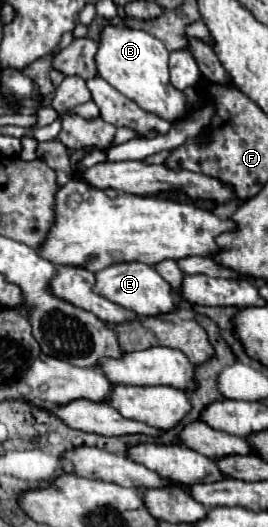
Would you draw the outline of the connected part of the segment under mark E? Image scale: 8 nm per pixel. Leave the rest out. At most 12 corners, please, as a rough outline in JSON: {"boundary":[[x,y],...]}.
{"boundary":[[145,263],[95,273],[95,291],[139,317],[177,309],[171,285]]}

